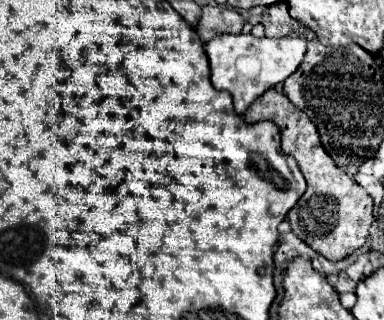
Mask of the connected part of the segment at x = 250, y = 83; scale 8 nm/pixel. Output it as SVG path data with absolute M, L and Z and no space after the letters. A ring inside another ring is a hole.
M292 32L282 38L254 38L252 34L220 34L206 42L206 54L212 68L212 84L214 88L224 88L232 94L234 110L240 116L266 90L274 88L276 84L282 84L290 74L294 74L306 50L306 38L298 32Z

